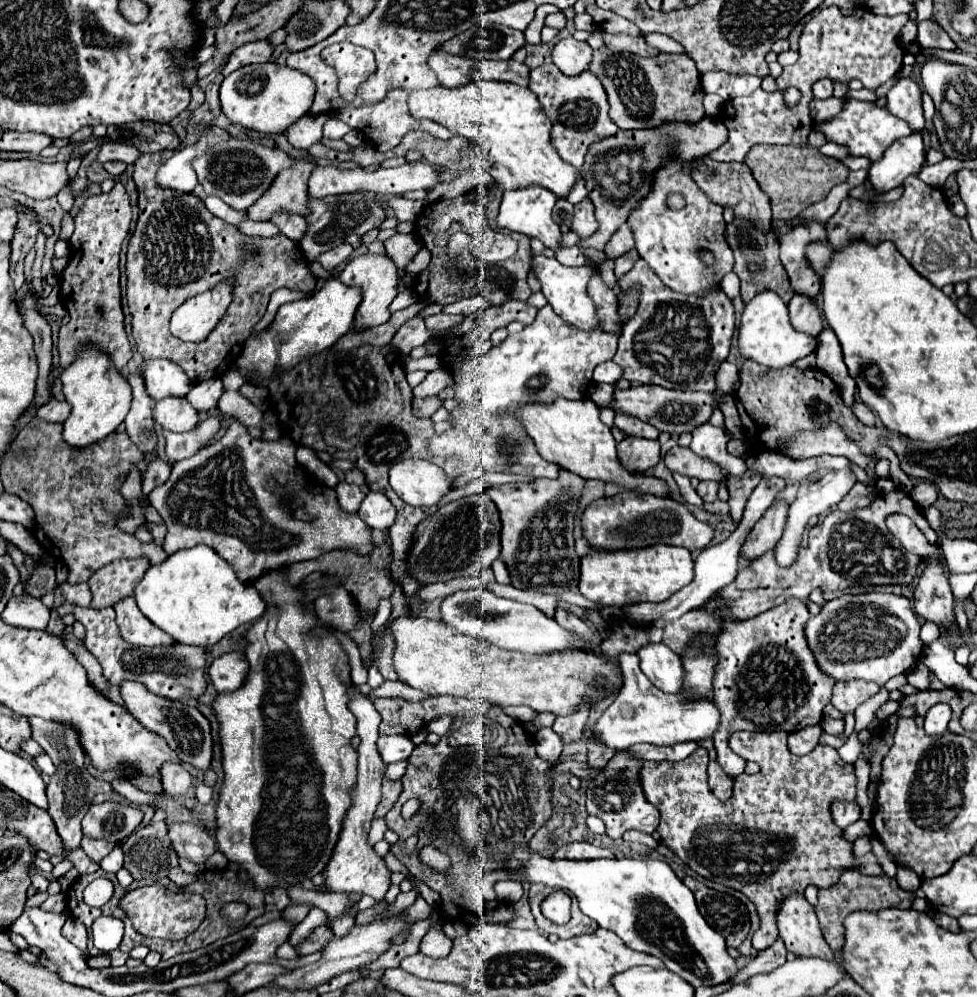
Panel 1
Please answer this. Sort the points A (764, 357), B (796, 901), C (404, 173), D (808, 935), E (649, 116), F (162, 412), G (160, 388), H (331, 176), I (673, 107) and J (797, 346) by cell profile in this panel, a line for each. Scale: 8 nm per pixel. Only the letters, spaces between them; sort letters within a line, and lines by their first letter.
A J
B D
C H
E I
F
G

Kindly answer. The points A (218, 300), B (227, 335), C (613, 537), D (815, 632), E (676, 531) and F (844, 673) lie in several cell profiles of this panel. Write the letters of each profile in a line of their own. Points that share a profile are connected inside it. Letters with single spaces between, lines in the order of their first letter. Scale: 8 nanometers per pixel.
A
B
C E
D F

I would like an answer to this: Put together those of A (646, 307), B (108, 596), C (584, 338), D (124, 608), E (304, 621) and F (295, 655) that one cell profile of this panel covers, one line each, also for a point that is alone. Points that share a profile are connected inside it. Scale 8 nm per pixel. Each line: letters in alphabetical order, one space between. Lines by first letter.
A
B
C
D
E F

